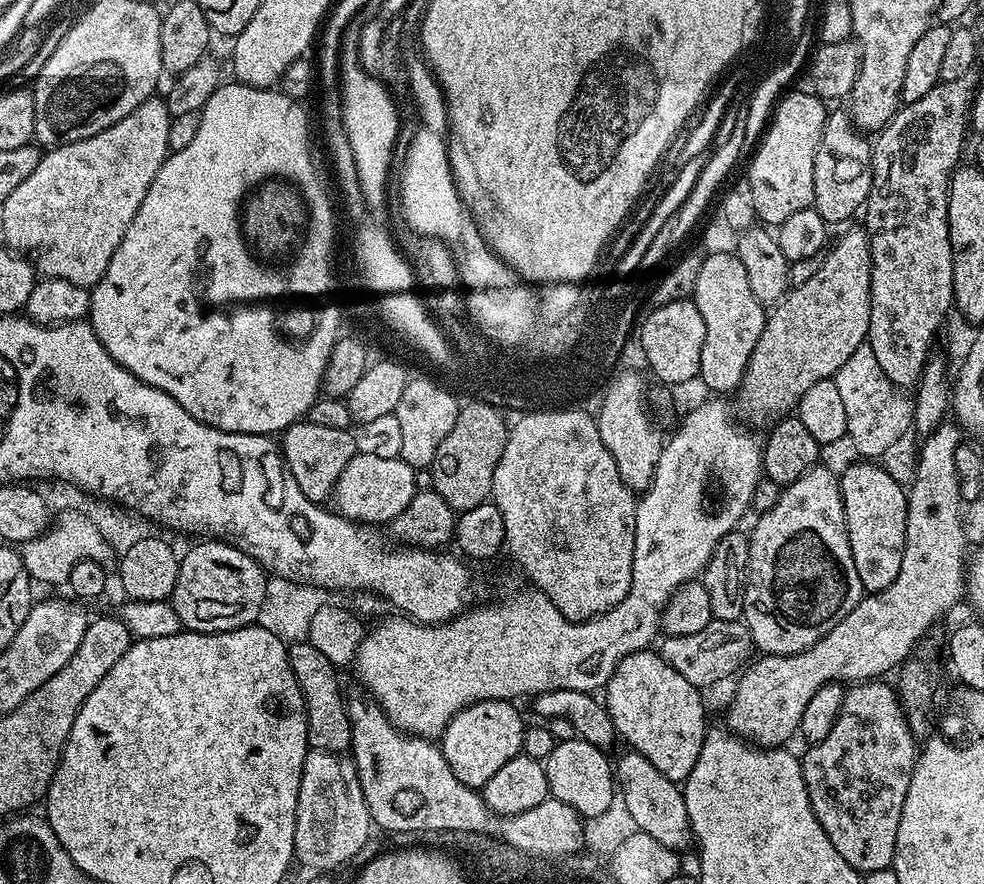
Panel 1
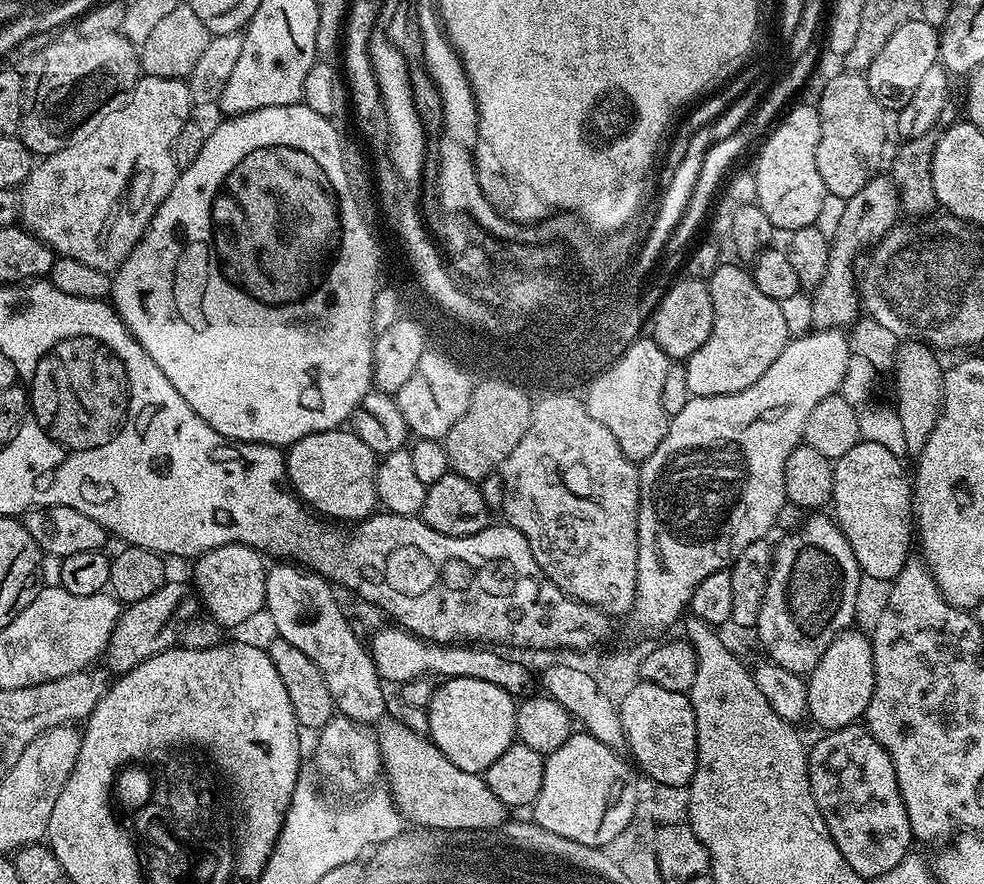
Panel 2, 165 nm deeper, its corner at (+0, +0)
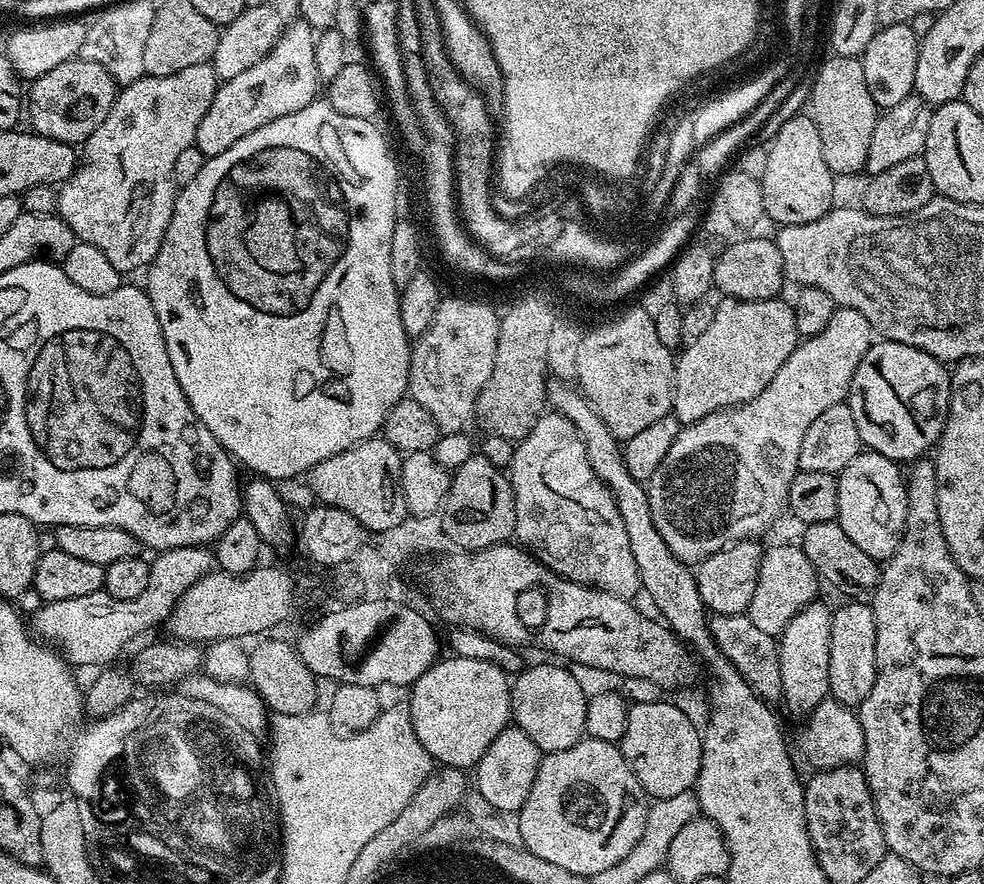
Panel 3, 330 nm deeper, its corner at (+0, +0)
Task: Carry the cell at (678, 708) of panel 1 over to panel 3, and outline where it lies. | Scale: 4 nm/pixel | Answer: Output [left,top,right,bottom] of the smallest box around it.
[618,699,704,801]

